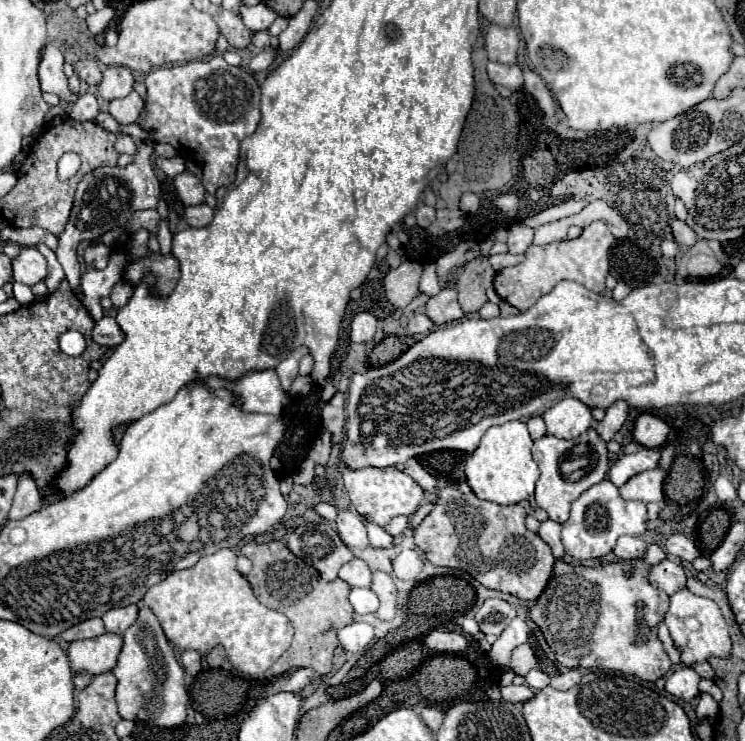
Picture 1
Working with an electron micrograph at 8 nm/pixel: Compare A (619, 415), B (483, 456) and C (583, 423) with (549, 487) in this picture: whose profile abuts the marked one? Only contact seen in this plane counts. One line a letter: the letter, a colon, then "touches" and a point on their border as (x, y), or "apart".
A: touches (599, 435)
B: touches (538, 469)
C: touches (568, 439)

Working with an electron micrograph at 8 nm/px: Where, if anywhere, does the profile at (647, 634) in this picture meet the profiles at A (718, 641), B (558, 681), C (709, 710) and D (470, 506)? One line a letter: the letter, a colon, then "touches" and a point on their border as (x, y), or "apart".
A: touches (667, 609)
B: touches (571, 668)
C: apart
D: touches (546, 585)

